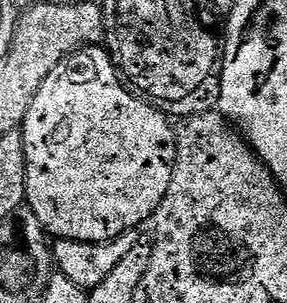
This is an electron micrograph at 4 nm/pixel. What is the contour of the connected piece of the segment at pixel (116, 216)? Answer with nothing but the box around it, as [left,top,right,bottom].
[21,46,177,243]

